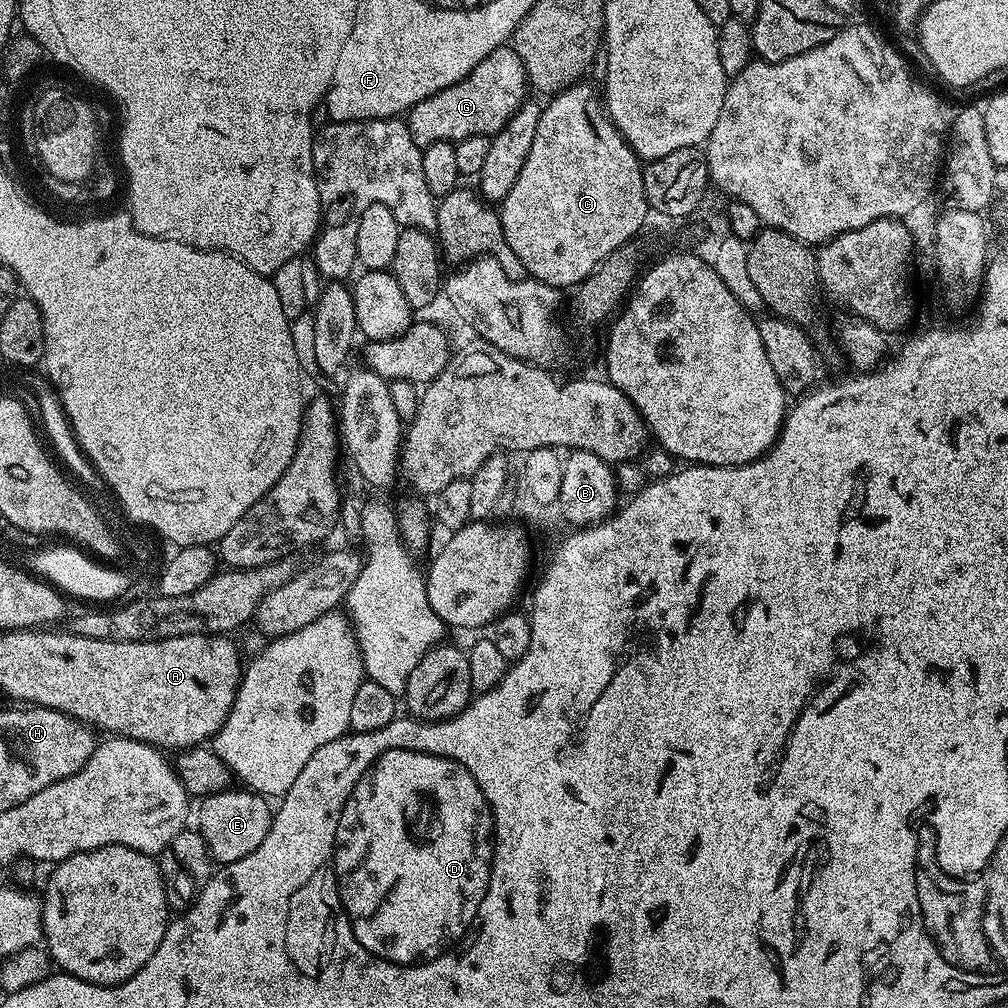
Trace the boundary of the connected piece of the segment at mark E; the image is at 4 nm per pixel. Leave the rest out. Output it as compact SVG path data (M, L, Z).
M251 790L232 791L213 792L199 801L198 831L213 861L220 866L238 862L238 858L246 858L246 854L258 850L258 846L262 846L262 838L266 838L270 830L274 815L273 809L268 809L269 801L260 793Z

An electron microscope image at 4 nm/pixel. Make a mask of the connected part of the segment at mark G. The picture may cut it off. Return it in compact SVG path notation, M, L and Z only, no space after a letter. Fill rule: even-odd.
M498 46L470 70L470 74L448 84L446 90L433 92L430 98L418 102L406 113L410 138L422 150L434 142L451 144L471 136L493 137L510 122L526 99L530 85L522 58L510 46Z

